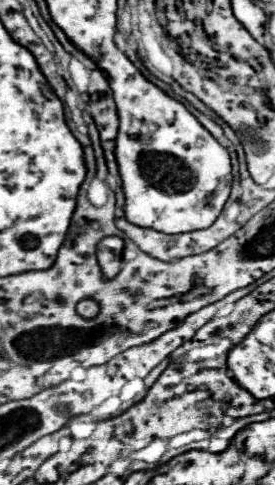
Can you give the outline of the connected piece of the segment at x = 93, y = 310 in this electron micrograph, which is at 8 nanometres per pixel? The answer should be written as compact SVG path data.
M81 300L79 304L77 304L77 312L79 312L79 316L83 316L85 320L93 320L97 314L99 314L99 304L95 302L95 300Z

